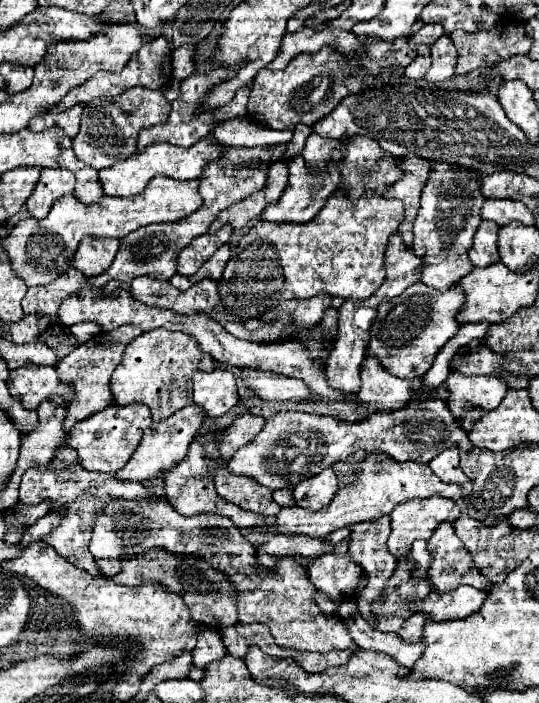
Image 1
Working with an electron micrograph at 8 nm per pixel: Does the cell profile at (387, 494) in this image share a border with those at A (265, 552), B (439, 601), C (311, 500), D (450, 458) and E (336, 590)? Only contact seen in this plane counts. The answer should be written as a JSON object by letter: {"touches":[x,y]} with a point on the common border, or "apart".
{"A":{"touches":[298,534]},"B":"apart","C":{"touches":[320,509]},"D":{"touches":[447,482]},"E":{"touches":[333,531]}}

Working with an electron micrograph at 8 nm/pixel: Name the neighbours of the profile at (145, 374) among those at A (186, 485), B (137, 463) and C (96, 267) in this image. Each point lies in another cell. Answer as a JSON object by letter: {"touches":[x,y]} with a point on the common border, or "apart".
{"A":"apart","B":{"touches":[173,413]},"C":"apart"}

